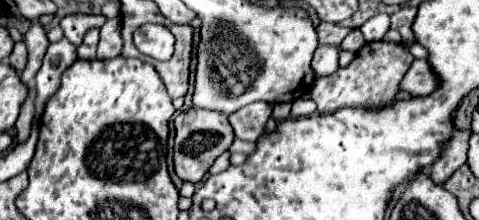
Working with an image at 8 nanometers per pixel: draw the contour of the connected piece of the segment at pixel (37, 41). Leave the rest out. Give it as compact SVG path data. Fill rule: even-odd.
M32 22L30 30L28 30L26 36L24 36L24 42L26 42L26 46L28 46L28 66L26 66L26 70L20 74L20 78L22 78L24 84L28 84L30 80L34 80L36 72L40 70L42 58L44 58L46 48L48 48L50 42L48 42L46 32L44 32L44 28L42 28L40 22Z

